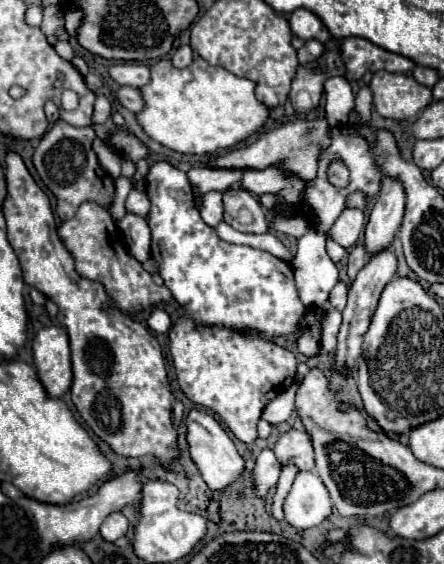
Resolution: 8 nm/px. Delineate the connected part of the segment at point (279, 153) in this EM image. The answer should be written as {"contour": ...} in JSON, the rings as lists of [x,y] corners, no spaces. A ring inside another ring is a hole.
{"contour":[[[325,119],[285,123],[279,129],[263,133],[253,145],[233,149],[225,157],[217,157],[213,161],[213,165],[215,167],[225,167],[225,169],[265,169],[267,165],[273,165],[273,163],[281,161],[287,171],[299,175],[303,181],[309,181],[317,173],[317,153],[319,153],[319,149],[325,149],[329,145],[327,131],[329,131],[329,125],[327,125]]]}

